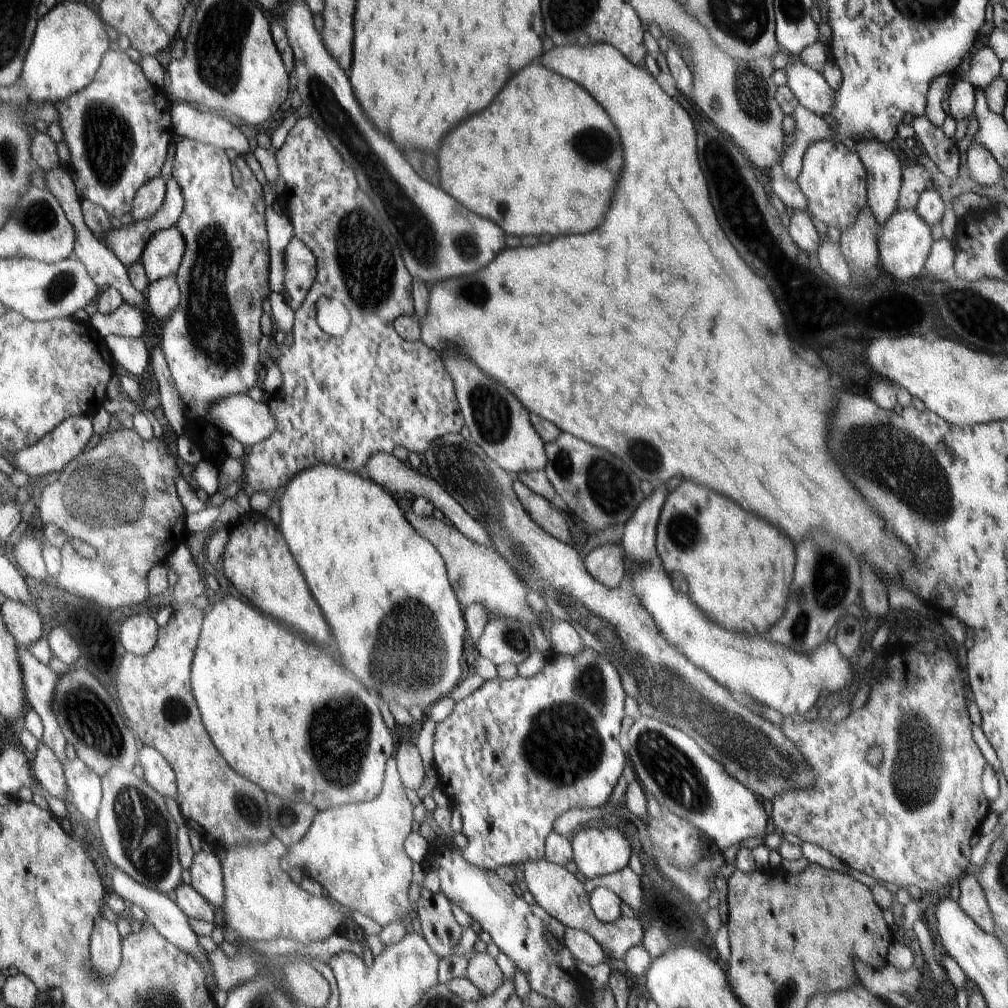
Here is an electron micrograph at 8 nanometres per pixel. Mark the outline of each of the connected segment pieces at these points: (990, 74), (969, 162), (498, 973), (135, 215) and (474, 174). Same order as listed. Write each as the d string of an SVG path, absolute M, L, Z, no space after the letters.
M983 47L972 55L967 80L974 86L985 90L994 78L1001 76L1001 60L990 47Z
M973 142L967 149L966 168L970 172L970 177L980 186L992 186L992 184L1002 183L1004 171L990 150L986 150L984 145Z
M474 952L472 954L468 961L465 977L482 992L483 997L490 996L493 992L496 992L504 978L502 970L496 964L495 959L486 952Z
M162 175L153 177L143 184L132 200L132 208L130 208L132 222L148 220L149 216L154 216L160 210L165 194L166 181Z
M538 62L538 64L530 64L530 66L522 68L518 74L514 74L510 78L510 82L502 88L502 92L496 96L496 100L492 100L492 104L482 114L470 116L468 120L460 122L448 136L444 136L444 140L440 142L440 148L438 148L437 162L440 170L439 187L460 204L464 204L468 210L488 218L494 224L500 224L499 227L505 234L512 234L512 236L540 236L540 234L560 236L560 234L584 234L584 232L590 232L602 224L604 212L610 204L616 180L622 170L622 148L620 148L620 138L618 138L615 124L612 124L608 113L592 98L592 95L579 84L560 76L557 72Z

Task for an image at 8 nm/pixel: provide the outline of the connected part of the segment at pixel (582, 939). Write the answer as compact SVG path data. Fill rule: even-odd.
M566 927L561 943L570 950L570 954L575 960L580 960L584 964L598 966L609 961L608 957L604 954L604 950L600 948L600 944L588 932L583 930Z

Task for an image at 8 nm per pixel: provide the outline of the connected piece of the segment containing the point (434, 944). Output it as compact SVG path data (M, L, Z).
M420 884L420 900L417 902L417 929L428 946L440 958L456 954L456 946L462 938L462 927L452 914L452 903L442 894L434 894Z

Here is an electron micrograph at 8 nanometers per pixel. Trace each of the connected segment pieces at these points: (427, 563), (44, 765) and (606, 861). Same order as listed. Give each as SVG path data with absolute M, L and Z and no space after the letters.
M318 464L314 468L308 468L308 470L300 472L300 474L296 474L284 488L284 492L282 492L282 496L278 500L278 506L280 506L281 514L278 528L286 540L292 558L302 568L302 574L304 574L304 578L308 582L308 590L314 595L314 600L316 600L316 604L318 604L330 632L336 638L336 644L338 644L340 652L344 652L342 662L346 664L346 669L354 672L353 675L356 680L360 681L360 684L370 688L370 690L376 690L378 694L382 694L386 702L394 700L407 710L416 705L427 716L428 710L440 698L449 696L452 690L463 680L464 668L462 664L464 663L461 659L467 629L462 606L458 598L456 598L454 590L452 590L450 580L448 580L446 564L438 550L434 548L434 545L429 540L420 536L415 528L412 528L396 500L392 498L386 489L376 484L367 475L361 477L359 474L340 470L336 466Z
M39 741L36 749L36 757L31 764L32 772L40 786L50 793L50 796L64 801L68 790L64 770L60 760L56 758L52 748L48 748L43 741Z
M578 827L571 842L573 860L589 880L626 868L631 856L629 840L614 828Z

